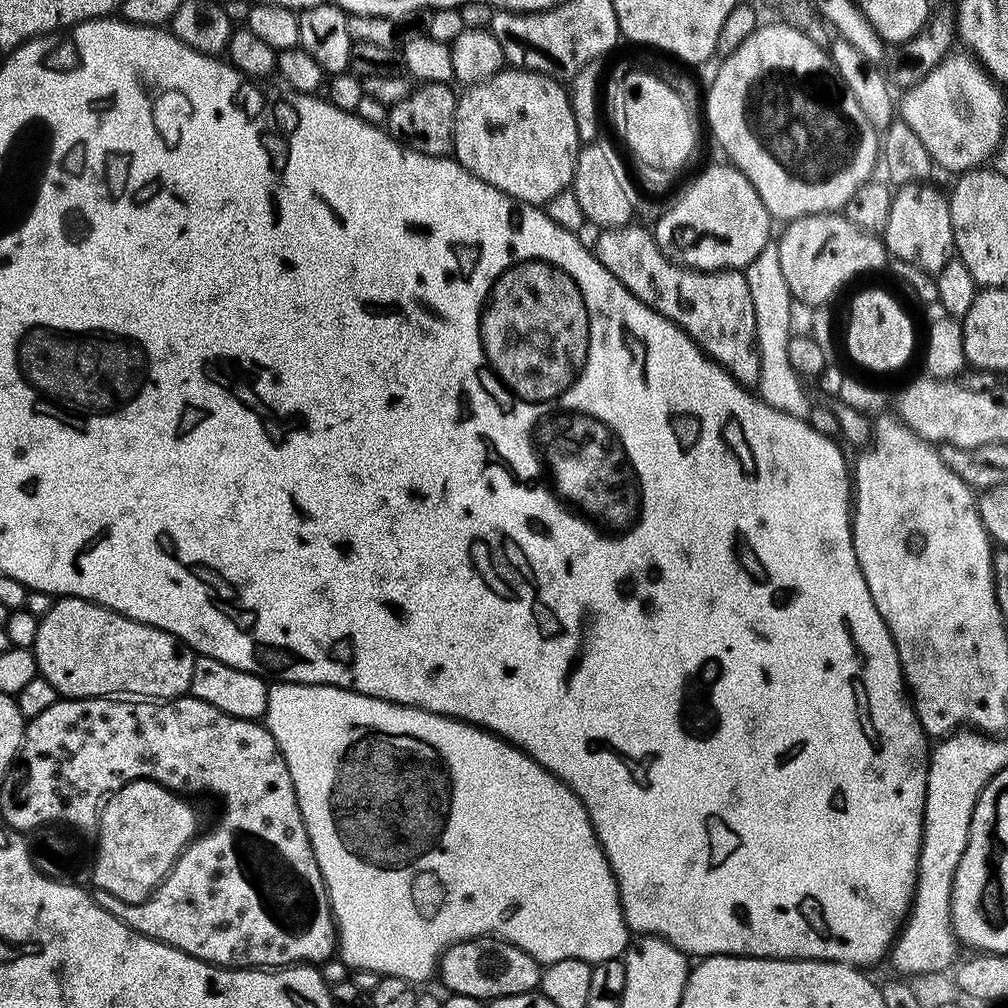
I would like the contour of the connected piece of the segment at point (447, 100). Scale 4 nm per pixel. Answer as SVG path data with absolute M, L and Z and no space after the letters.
M421 83L405 92L400 101L394 102L387 109L386 131L393 140L415 152L427 156L453 155L454 149L454 114L456 113L457 93L452 93L453 85Z

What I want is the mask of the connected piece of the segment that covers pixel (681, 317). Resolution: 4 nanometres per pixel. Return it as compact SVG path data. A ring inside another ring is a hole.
M633 222L624 225L623 228L606 228L603 229L594 243L594 251L597 258L602 262L602 266L606 266L606 270L610 274L614 274L614 278L618 278L618 282L622 282L622 286L626 286L626 290L634 293L642 303L650 306L658 314L662 314L666 319L674 321L682 331L690 337L698 347L704 351L713 362L721 364L728 373L735 378L738 383L745 386L756 386L760 383L760 352L756 349L756 319L754 318L754 298L750 298L750 286L746 286L746 278L743 271L740 270L701 270L698 268L687 267L667 256L663 248L658 246L655 235L651 231L648 232L644 228L639 228L639 223Z

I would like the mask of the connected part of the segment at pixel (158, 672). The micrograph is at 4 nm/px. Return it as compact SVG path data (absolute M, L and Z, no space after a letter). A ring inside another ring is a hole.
M65 596L57 599L50 606L50 610L46 610L46 614L40 617L40 625L38 626L38 638L36 639L36 666L39 675L46 678L46 682L50 682L50 686L54 686L57 694L64 698L73 700L95 700L97 698L116 698L123 694L128 698L151 698L156 702L166 700L175 700L187 693L192 687L192 679L194 678L194 662L197 653L193 652L187 644L183 644L174 634L170 634L161 628L155 628L149 624L143 624L137 620L131 620L125 616L119 616L117 612L111 612L109 608L103 608L100 604L92 604L89 600L83 600L77 596Z

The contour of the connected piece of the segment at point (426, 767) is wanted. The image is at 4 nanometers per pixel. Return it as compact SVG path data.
M276 682L268 689L268 711L266 713L266 727L269 734L276 739L280 747L280 753L286 758L286 766L290 770L290 778L294 782L294 790L298 798L300 813L304 819L304 825L308 831L308 837L314 850L314 858L322 870L324 884L328 887L328 900L332 903L332 915L336 917L336 930L338 933L338 956L341 956L352 968L361 968L364 972L376 972L380 976L397 976L413 982L433 979L437 971L440 957L452 944L458 944L461 940L474 940L477 938L499 938L508 940L514 946L526 950L539 964L553 964L562 962L562 958L578 958L585 960L590 965L601 964L604 960L615 960L623 957L630 947L630 929L624 920L624 911L620 905L620 891L616 885L616 879L612 873L612 867L600 850L600 843L596 833L592 831L592 823L586 814L584 804L572 793L561 780L552 772L546 771L538 762L534 762L525 752L493 736L490 732L476 727L475 724L465 724L463 720L453 720L451 716L439 716L433 712L427 712L421 708L409 708L407 704L391 704L378 698L363 696L357 692L350 692L346 688L331 688L329 684L289 684Z

